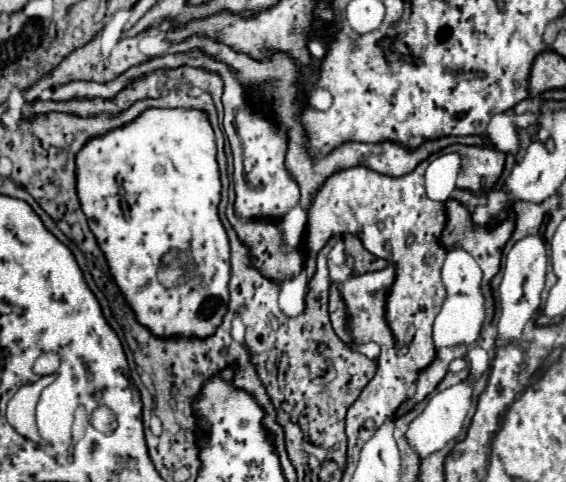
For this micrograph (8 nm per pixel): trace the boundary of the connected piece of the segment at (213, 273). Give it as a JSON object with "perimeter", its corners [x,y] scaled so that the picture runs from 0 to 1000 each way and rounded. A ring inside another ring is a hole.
{"perimeter":[[[258,224],[254,232],[247,232],[233,253],[212,261],[212,266],[198,266],[191,270],[184,282],[166,282],[163,290],[155,290],[155,299],[148,299],[148,307],[134,320],[134,398],[141,411],[141,427],[145,440],[155,452],[155,469],[163,477],[163,485],[173,498],[173,510],[180,515],[191,552],[194,552],[194,568],[201,573],[205,589],[212,593],[219,618],[226,622],[230,639],[237,643],[240,660],[247,672],[254,672],[258,680],[265,680],[269,693],[276,697],[346,697],[346,701],[364,701],[371,693],[378,693],[378,685],[389,676],[396,651],[399,651],[399,635],[403,635],[403,581],[406,581],[406,502],[403,502],[403,485],[399,473],[385,448],[385,423],[389,423],[389,402],[392,402],[392,378],[389,378],[389,353],[385,353],[385,332],[382,332],[382,282],[371,257],[371,245],[360,228],[346,228],[346,224]],[[300,519],[318,519],[318,523],[332,523],[343,556],[336,564],[336,581],[311,589],[311,593],[290,593],[279,581],[279,556],[286,548],[286,535],[300,523]]]}

